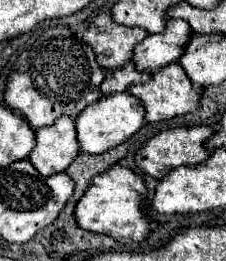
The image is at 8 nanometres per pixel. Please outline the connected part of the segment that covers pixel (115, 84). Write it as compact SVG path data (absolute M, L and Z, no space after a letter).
M132 62L116 68L116 70L106 70L104 82L100 86L100 92L104 96L114 94L114 92L124 92L130 84L134 82L146 82L150 76L146 72L138 72Z

